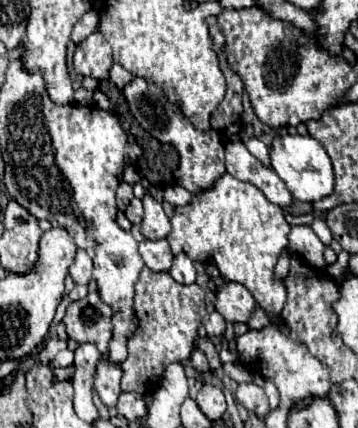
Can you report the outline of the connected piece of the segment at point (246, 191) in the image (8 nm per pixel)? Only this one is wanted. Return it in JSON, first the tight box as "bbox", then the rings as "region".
{"bbox":[166,175,290,335],"region":[[[222,175],[212,189],[194,195],[186,207],[176,207],[176,215],[170,219],[172,231],[166,241],[172,253],[184,251],[192,261],[212,261],[224,279],[242,283],[256,299],[256,303],[270,317],[284,335],[288,329],[282,323],[282,309],[286,305],[286,285],[274,277],[274,265],[284,247],[288,247],[290,225],[284,219],[284,211],[270,203],[264,193],[248,181]]]}

